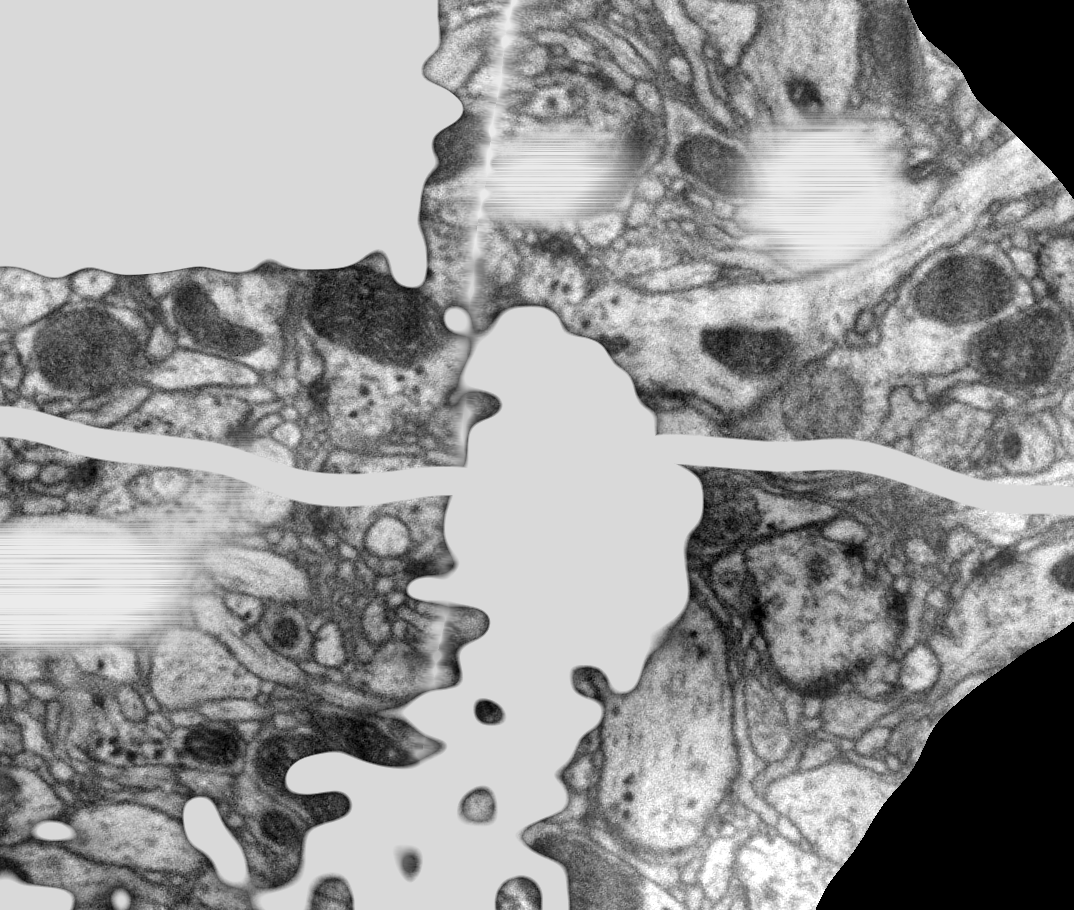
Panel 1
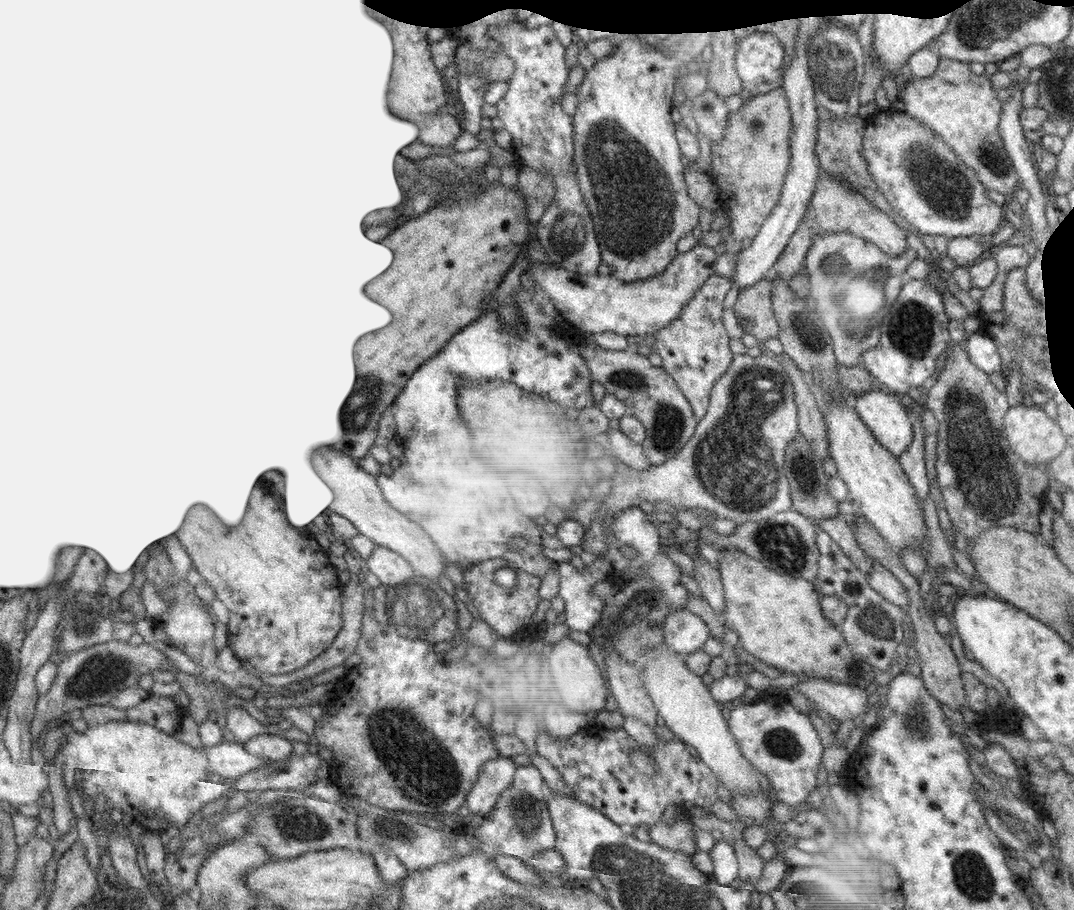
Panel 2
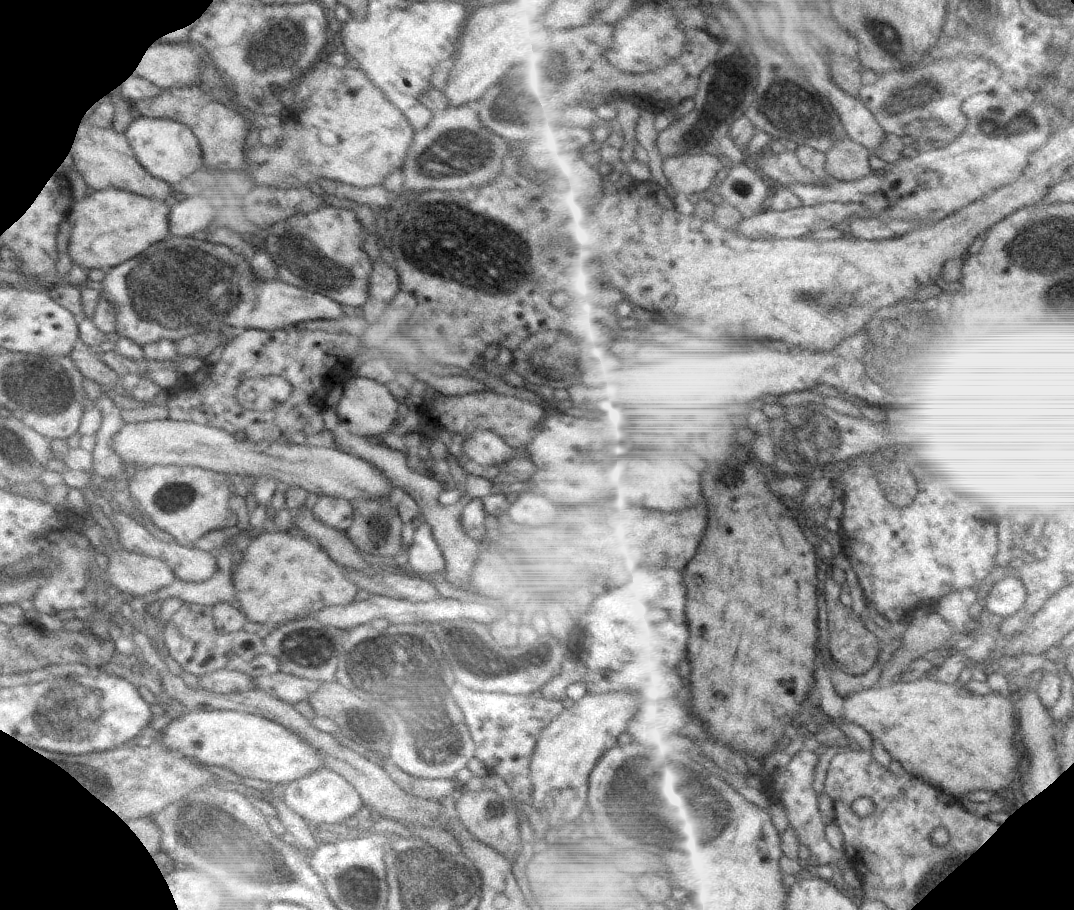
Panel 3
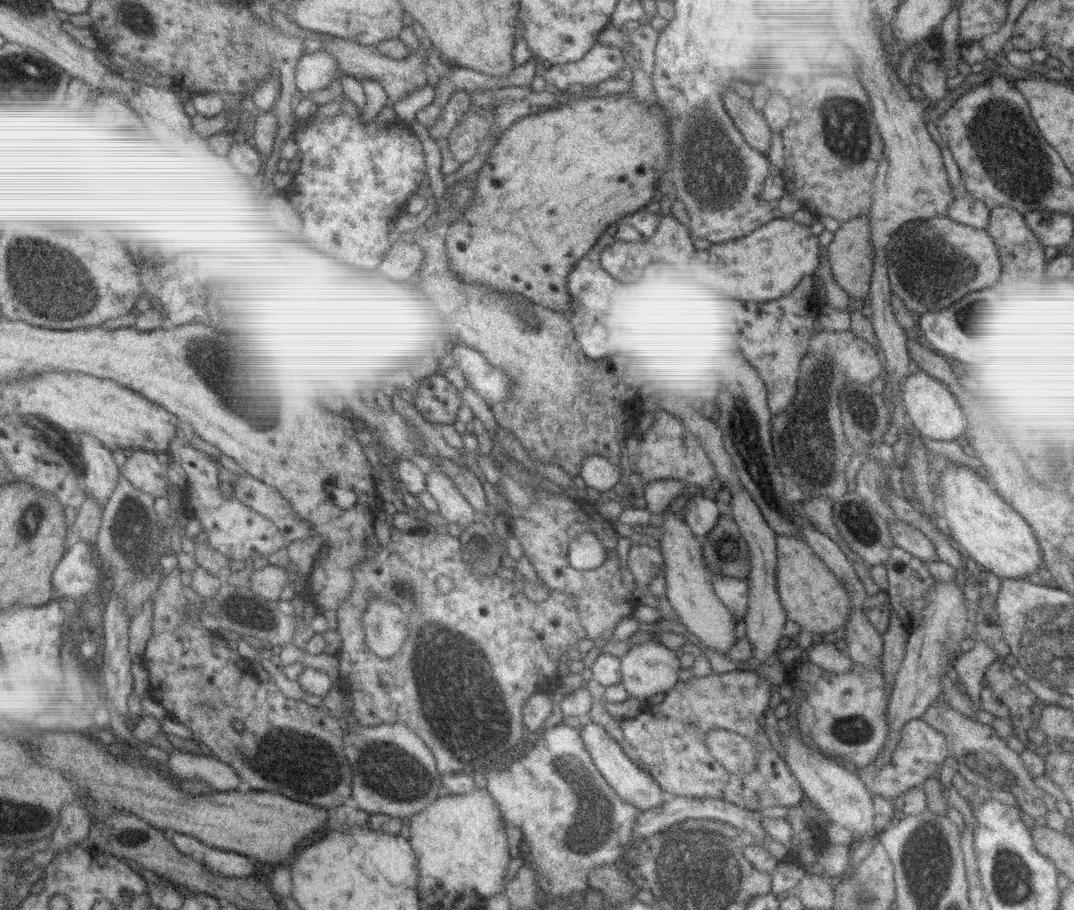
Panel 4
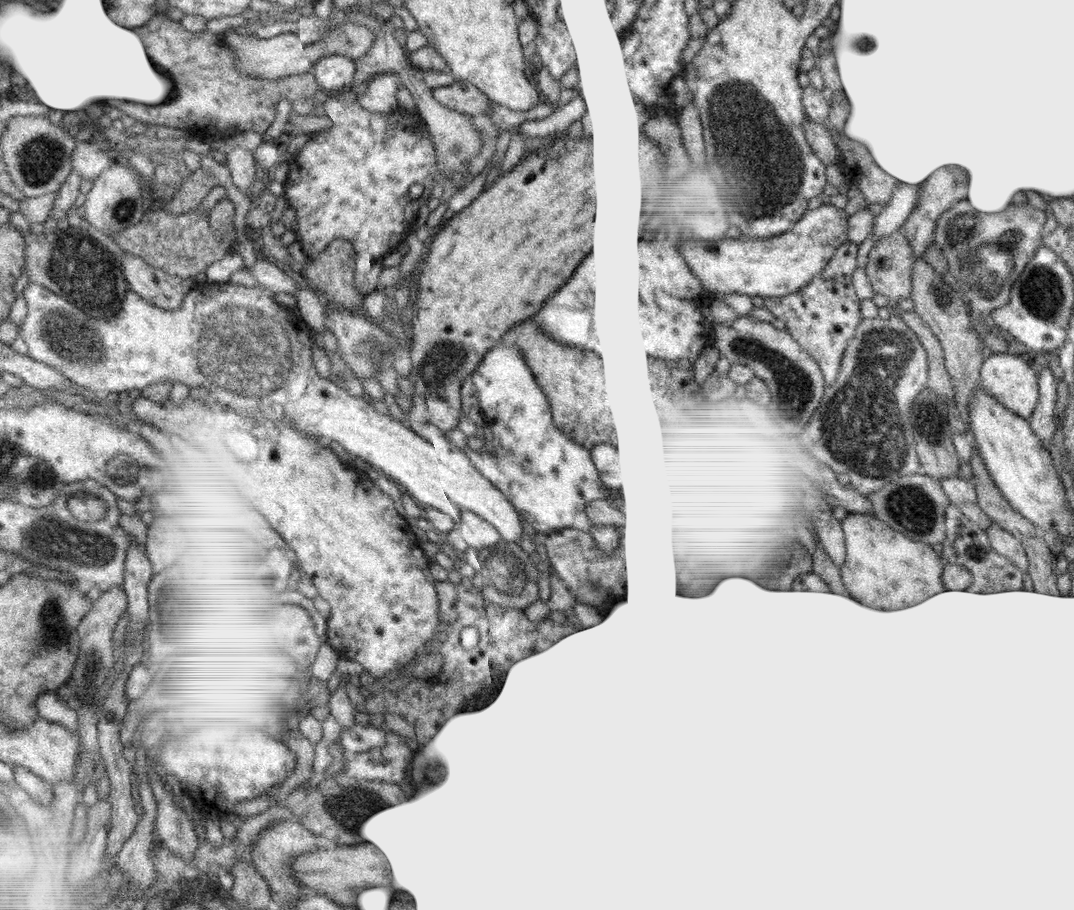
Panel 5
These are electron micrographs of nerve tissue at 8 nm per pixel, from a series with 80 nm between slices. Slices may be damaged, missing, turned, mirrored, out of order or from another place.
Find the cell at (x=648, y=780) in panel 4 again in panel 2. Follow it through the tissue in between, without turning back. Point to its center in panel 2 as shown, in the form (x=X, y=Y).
(x=683, y=905)

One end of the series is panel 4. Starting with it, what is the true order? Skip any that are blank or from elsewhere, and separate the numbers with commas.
4, 1, 3, 5, 2

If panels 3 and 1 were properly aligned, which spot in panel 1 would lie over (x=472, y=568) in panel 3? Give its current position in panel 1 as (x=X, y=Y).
(x=377, y=665)

